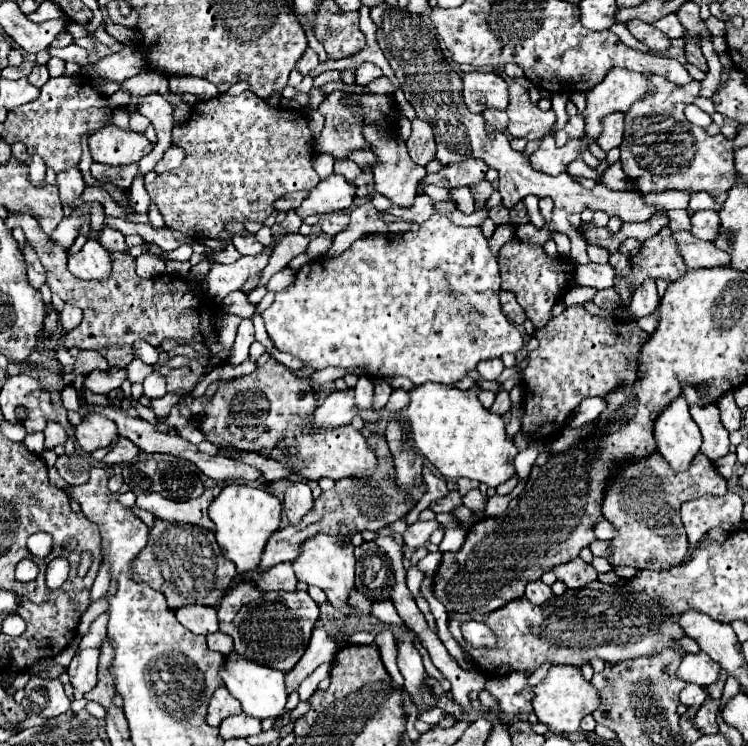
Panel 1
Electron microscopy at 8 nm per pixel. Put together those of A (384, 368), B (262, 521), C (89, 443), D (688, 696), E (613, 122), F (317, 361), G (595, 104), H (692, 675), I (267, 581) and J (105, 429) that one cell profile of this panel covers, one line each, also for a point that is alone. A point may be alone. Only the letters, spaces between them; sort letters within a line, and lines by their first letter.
A F
B
C J
D
E
G
H
I

